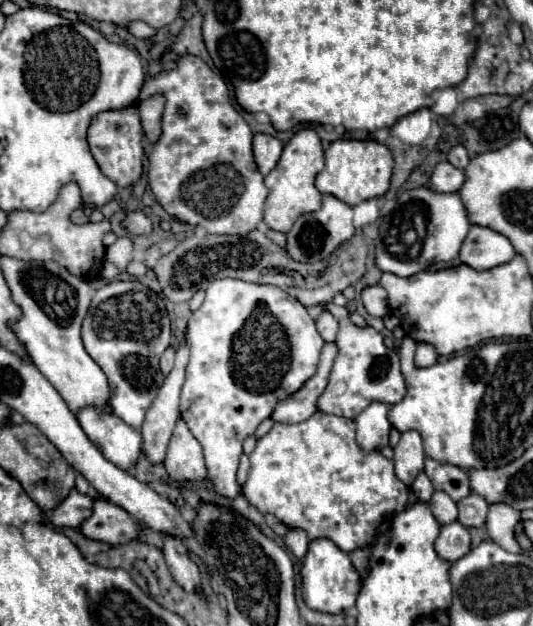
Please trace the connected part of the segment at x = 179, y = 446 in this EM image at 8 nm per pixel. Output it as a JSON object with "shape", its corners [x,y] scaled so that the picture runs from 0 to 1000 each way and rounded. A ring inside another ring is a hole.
{"shape":[[[336,669],[310,730],[310,746],[317,762],[328,768],[351,768],[351,765],[385,765],[388,746],[381,733],[381,717],[373,704],[362,698],[362,692],[351,685],[347,673]]]}

